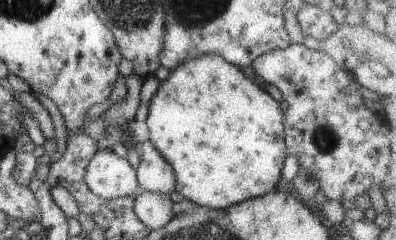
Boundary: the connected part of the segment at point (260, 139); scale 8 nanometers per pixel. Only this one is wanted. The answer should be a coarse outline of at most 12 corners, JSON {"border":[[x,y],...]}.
{"border":[[218,54],[150,99],[149,140],[208,209],[266,195],[283,110]]}

